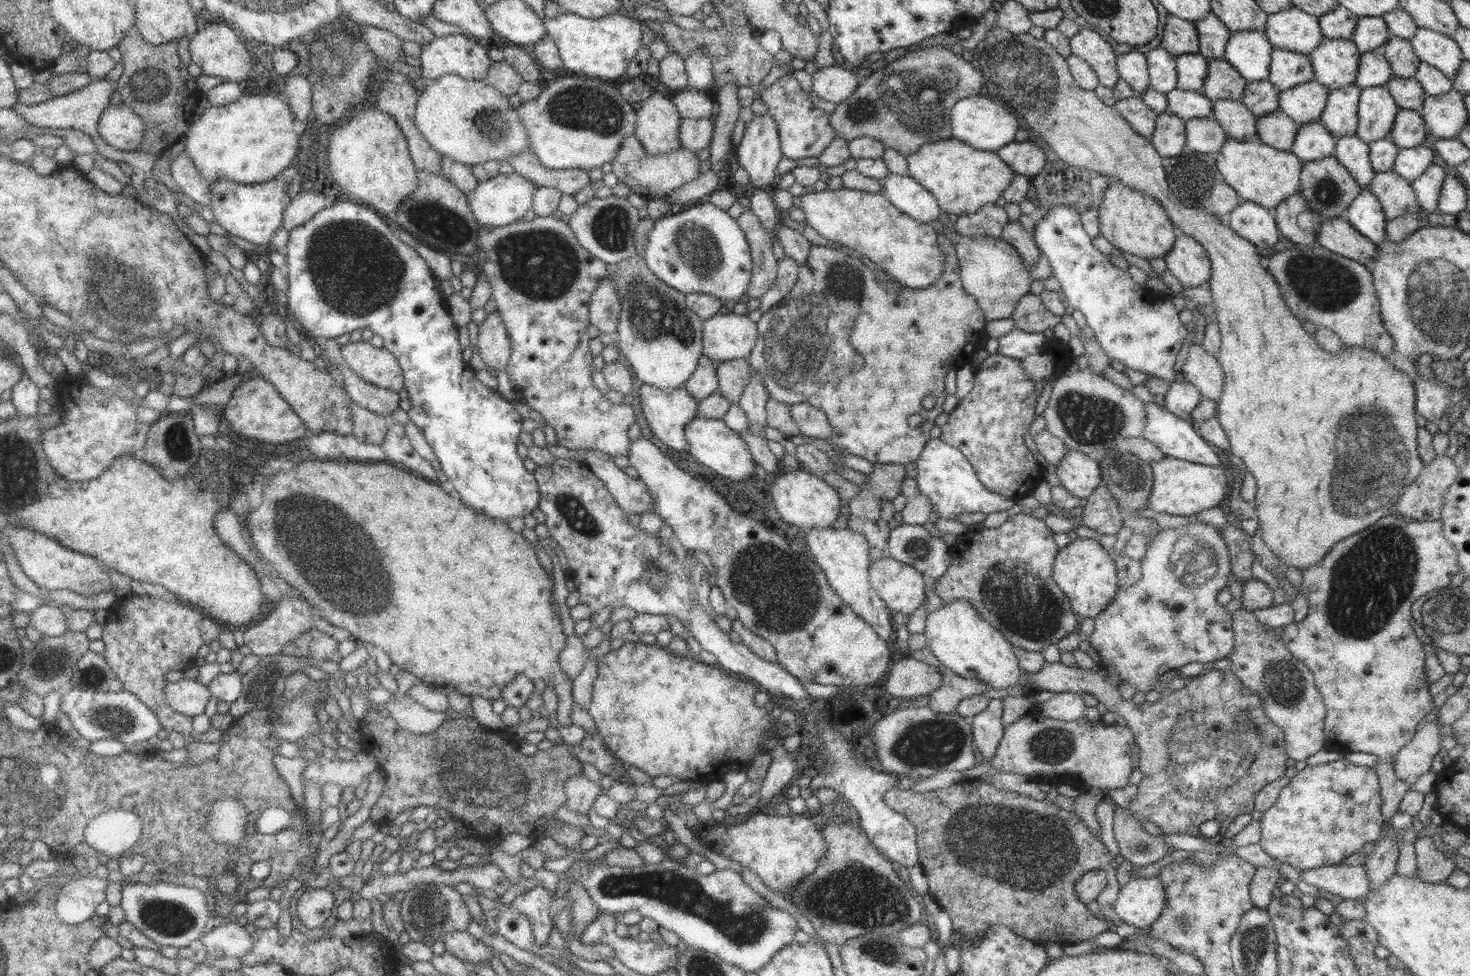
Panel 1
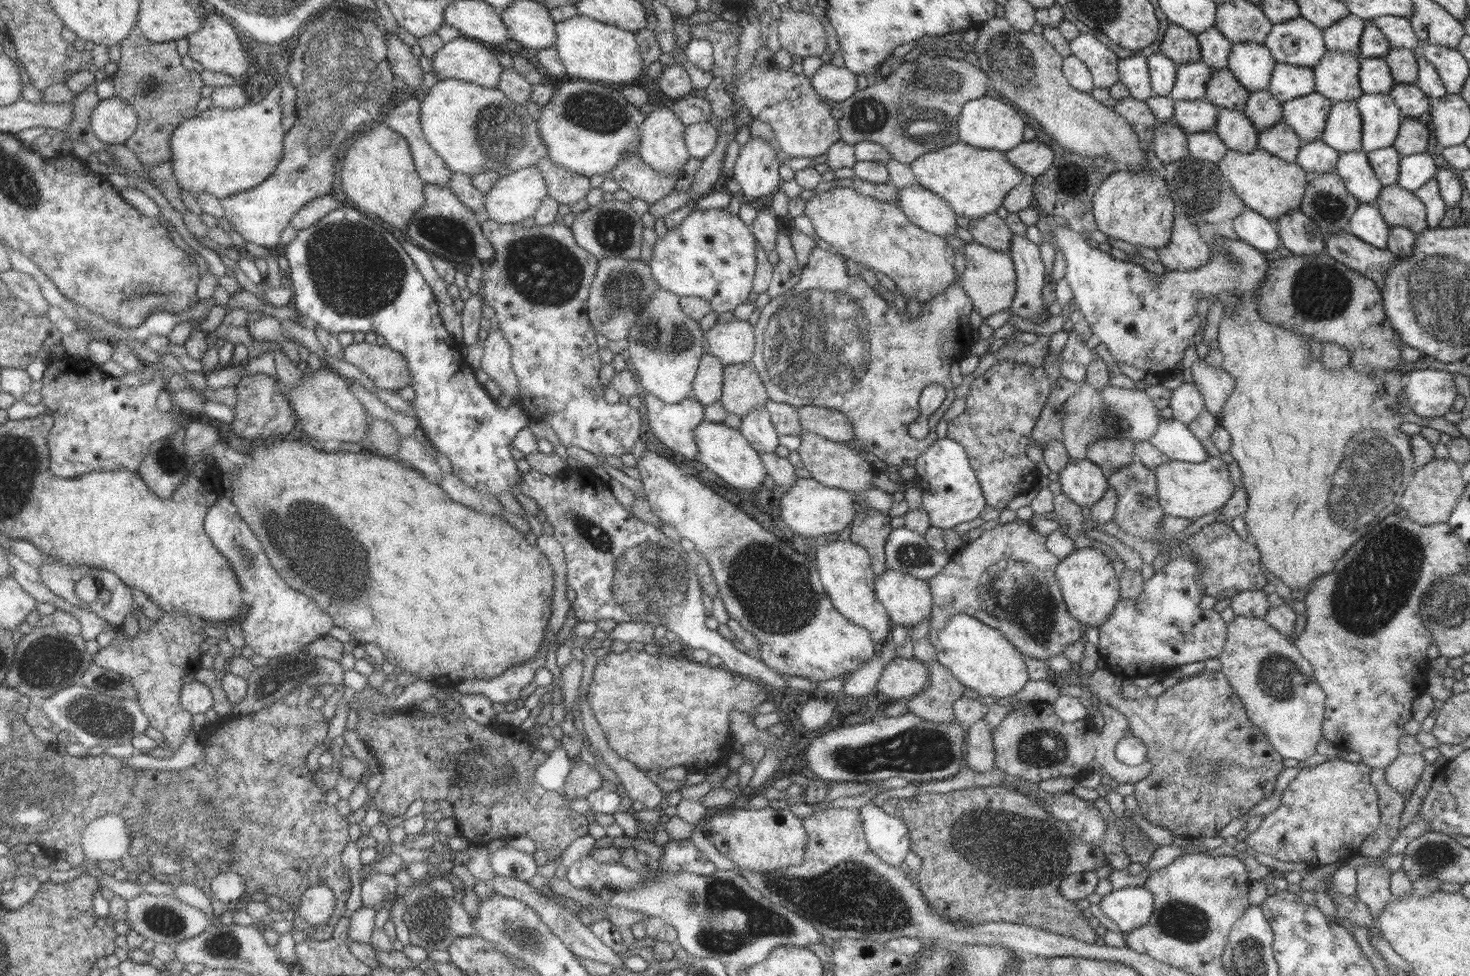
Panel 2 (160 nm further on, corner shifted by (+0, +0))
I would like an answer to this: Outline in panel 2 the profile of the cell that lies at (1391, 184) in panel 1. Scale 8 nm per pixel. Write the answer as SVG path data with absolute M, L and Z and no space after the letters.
M1397 184L1382 186L1375 205L1389 228L1403 226L1417 235L1427 227L1423 203Z

